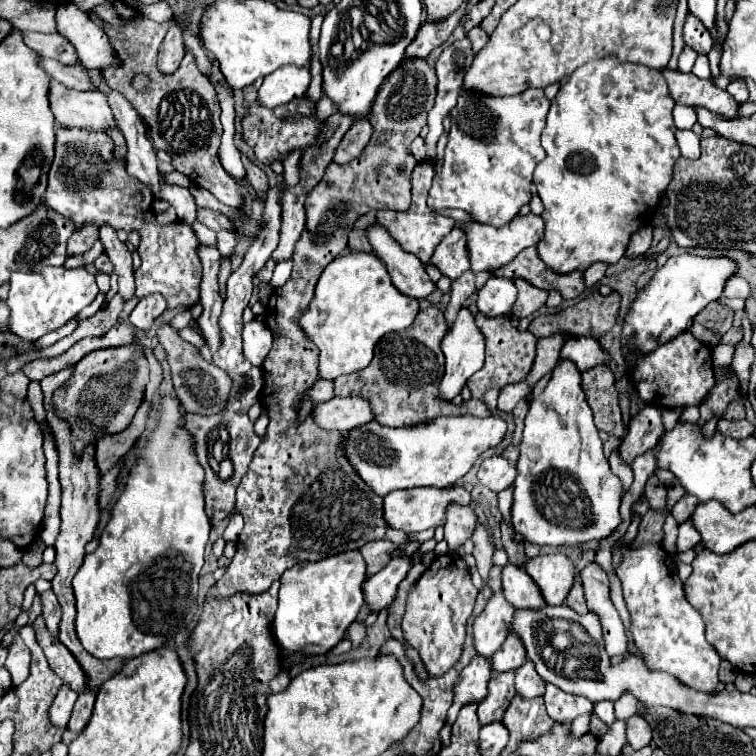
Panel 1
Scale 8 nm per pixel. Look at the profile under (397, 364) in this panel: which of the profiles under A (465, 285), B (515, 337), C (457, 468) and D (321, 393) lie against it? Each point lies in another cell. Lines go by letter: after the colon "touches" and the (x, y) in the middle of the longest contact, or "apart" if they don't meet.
A: touches (445, 319)
B: touches (483, 403)
C: touches (431, 420)
D: touches (333, 388)

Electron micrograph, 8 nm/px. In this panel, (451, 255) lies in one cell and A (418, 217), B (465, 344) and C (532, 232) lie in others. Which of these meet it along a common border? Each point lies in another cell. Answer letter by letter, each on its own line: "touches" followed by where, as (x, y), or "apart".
A: touches (437, 245)
B: apart
C: touches (465, 244)

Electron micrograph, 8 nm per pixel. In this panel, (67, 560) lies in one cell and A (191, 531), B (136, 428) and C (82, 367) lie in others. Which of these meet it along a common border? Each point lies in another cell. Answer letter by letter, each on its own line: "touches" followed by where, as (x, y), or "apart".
A: touches (74, 622)
B: touches (96, 462)
C: touches (61, 418)

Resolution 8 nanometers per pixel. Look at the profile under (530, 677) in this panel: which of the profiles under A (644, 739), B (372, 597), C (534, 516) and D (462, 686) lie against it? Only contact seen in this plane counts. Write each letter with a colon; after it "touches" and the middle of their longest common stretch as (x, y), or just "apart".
A: apart
B: apart
C: apart
D: apart

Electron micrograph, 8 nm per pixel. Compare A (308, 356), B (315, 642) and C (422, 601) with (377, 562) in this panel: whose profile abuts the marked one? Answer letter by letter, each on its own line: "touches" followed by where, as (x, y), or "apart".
A: touches (380, 539)
B: touches (365, 562)
C: apart

